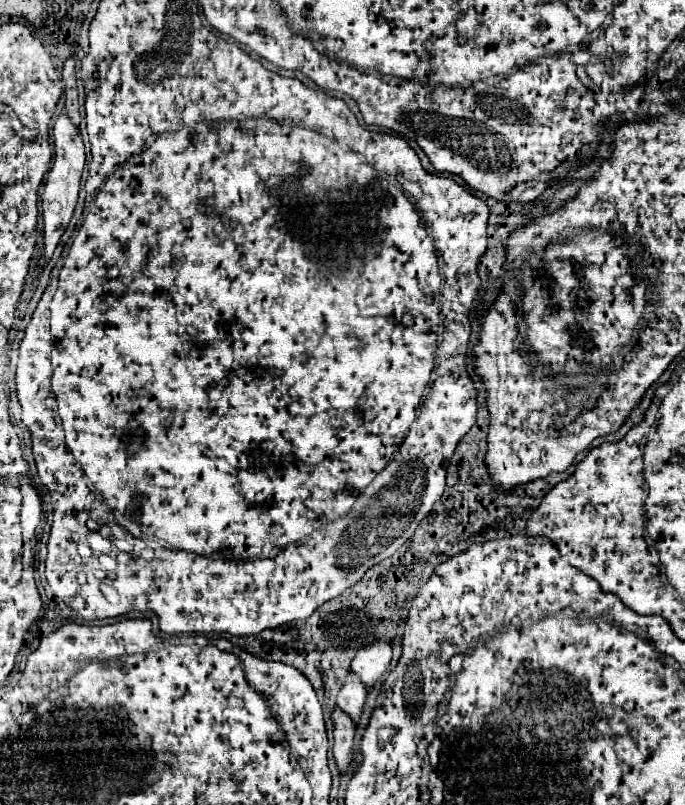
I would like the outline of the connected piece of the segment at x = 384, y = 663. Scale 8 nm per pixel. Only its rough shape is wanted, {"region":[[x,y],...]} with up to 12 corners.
{"region":[[391,643],[357,651],[351,669],[371,687],[391,663]]}

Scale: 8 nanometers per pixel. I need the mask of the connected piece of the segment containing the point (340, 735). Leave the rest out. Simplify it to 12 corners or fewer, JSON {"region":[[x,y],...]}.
{"region":[[337,705],[333,719],[333,755],[341,773],[353,763],[353,719]]}

